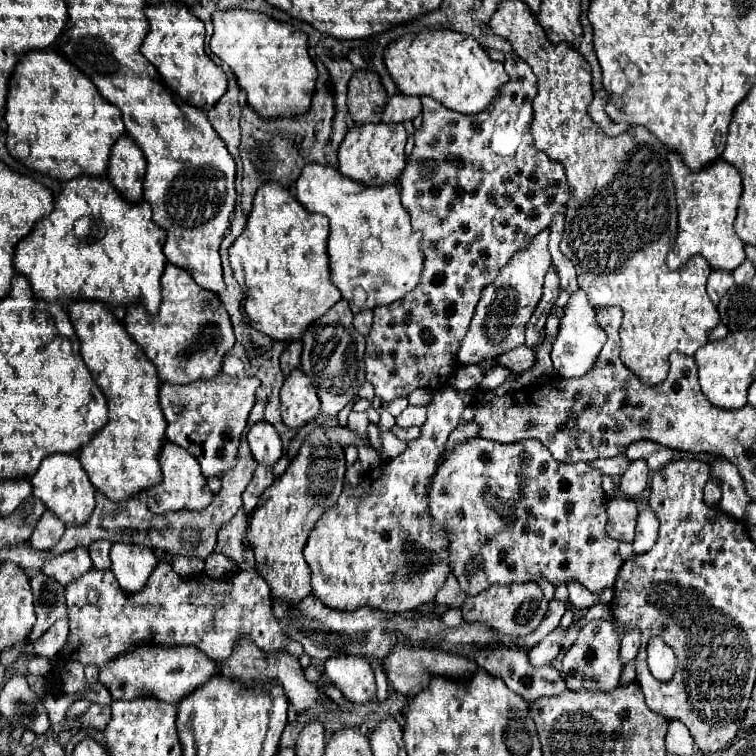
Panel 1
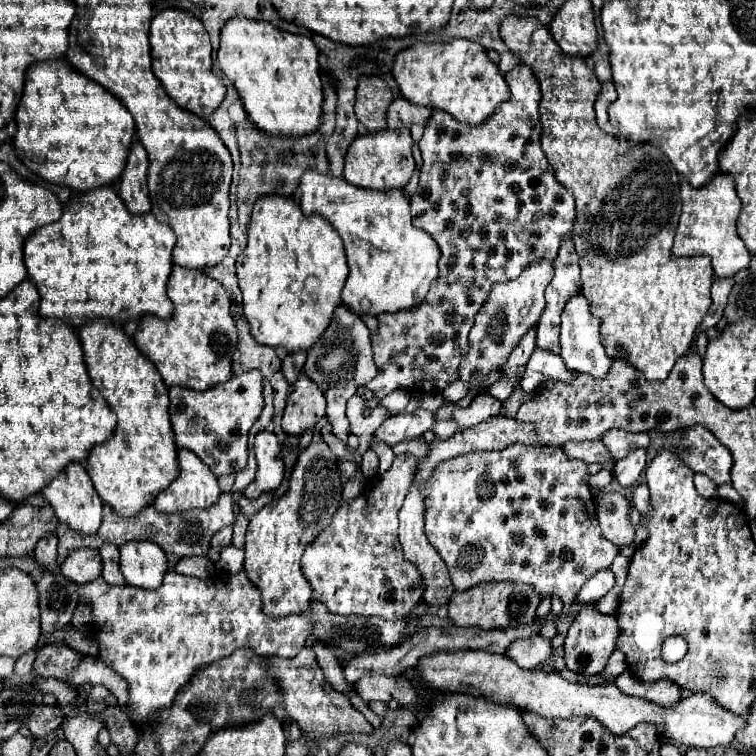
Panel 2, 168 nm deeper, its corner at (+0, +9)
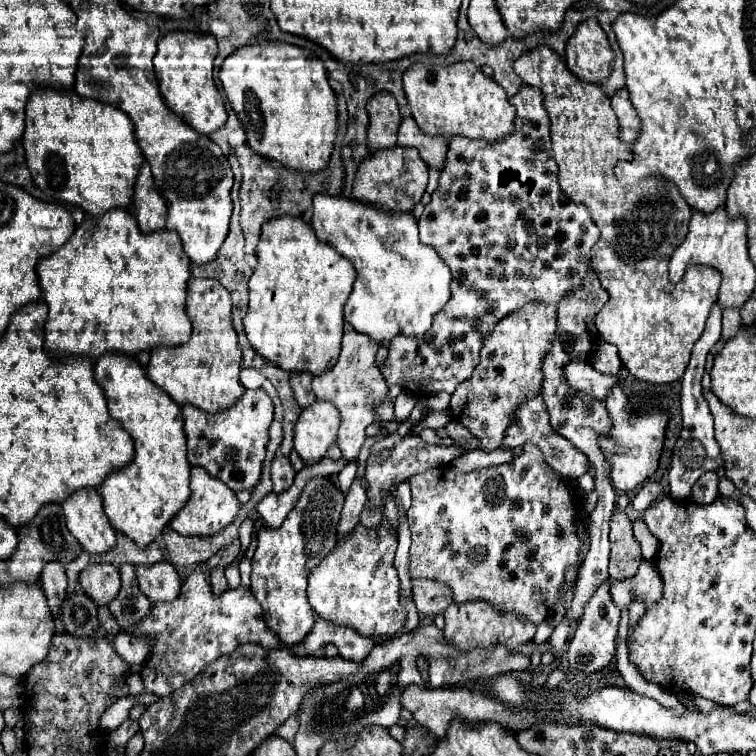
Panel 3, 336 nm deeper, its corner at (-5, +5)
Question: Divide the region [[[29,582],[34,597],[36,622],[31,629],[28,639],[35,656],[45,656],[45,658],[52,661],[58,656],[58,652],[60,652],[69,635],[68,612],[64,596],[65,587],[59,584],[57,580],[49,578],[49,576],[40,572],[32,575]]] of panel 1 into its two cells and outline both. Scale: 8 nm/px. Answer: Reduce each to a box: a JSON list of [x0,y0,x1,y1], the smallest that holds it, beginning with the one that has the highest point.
[[29,572,68,643],[31,617,69,661]]

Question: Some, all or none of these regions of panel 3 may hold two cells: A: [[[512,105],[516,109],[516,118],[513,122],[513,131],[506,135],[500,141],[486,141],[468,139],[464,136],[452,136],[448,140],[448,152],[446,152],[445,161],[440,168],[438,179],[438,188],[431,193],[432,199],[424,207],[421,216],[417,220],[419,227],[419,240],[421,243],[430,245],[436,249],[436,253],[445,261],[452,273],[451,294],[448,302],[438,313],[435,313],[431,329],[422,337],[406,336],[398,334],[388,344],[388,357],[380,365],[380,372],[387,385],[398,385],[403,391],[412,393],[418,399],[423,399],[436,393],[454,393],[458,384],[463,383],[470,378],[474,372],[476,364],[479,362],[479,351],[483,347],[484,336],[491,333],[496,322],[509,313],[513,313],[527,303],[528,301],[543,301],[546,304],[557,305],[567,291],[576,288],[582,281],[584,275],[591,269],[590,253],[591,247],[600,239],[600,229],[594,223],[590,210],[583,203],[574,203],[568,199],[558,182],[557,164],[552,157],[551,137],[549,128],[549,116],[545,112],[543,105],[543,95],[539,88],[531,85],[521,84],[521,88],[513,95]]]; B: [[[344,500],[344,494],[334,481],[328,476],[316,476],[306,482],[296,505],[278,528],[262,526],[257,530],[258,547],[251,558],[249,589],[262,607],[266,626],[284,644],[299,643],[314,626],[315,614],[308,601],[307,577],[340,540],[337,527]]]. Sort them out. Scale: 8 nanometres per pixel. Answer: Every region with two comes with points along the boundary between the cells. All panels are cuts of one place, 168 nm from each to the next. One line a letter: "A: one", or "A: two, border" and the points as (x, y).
A: one
B: one

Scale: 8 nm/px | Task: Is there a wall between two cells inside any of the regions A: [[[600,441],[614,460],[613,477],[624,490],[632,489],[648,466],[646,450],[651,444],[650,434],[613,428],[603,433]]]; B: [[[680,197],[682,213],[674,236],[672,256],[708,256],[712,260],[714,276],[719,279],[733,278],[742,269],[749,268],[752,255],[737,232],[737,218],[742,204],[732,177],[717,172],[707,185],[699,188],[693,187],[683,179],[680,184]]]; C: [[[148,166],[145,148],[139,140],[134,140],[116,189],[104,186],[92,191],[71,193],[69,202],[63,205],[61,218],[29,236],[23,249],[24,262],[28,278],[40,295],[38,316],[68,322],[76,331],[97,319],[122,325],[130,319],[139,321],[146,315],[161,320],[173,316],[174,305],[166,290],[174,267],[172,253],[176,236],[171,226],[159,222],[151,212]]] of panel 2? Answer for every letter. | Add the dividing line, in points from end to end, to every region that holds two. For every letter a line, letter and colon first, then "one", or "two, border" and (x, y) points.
A: two, border (646, 449), (644, 447), (631, 449), (625, 456), (618, 458), (614, 462)
B: one
C: two, border (116, 188), (120, 199), (132, 213), (150, 212)

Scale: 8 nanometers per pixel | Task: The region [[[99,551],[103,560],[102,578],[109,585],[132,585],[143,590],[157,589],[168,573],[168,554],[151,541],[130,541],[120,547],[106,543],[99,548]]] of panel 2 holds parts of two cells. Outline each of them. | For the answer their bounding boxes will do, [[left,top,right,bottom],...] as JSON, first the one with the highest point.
[[120,541,168,589],[99,543,128,586]]

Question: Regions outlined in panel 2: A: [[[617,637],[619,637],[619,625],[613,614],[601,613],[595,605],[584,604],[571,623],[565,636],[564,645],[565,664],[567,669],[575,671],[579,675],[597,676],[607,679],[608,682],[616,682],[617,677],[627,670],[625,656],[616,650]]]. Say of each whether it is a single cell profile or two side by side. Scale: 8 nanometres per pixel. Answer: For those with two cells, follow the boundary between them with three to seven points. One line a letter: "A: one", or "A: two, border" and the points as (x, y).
A: two, border (615, 649), (607, 662), (597, 674)

